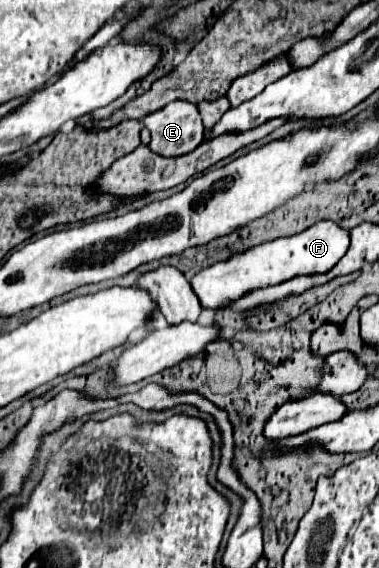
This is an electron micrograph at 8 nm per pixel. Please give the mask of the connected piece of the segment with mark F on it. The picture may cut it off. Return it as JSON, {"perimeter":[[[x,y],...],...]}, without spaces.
{"perimeter":[[[318,221],[316,225],[308,227],[306,231],[290,237],[280,237],[276,241],[266,241],[264,245],[254,245],[242,253],[228,257],[226,261],[214,263],[202,271],[198,271],[190,285],[198,295],[202,307],[206,309],[222,309],[228,301],[242,297],[248,291],[276,285],[288,281],[296,275],[310,275],[310,273],[324,273],[332,269],[338,259],[348,251],[350,237],[348,231],[338,227],[332,221]]]}

